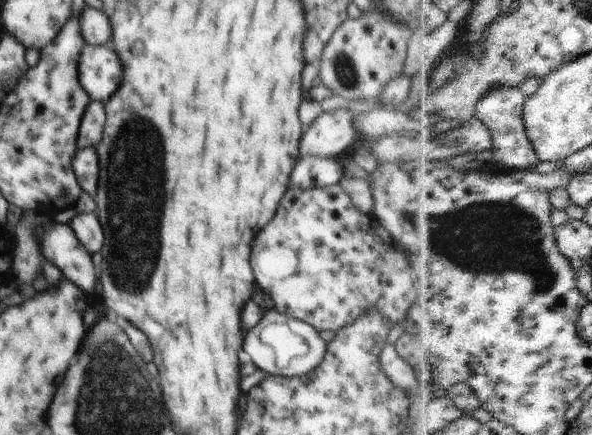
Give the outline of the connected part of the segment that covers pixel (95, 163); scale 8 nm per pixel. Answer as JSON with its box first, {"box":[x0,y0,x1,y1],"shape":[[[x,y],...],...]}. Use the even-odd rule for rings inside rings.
{"box":[72,147,99,196],"shape":[[[93,147],[77,148],[72,160],[80,190],[84,190],[91,196],[95,196],[98,189],[99,163],[98,154]]]}

